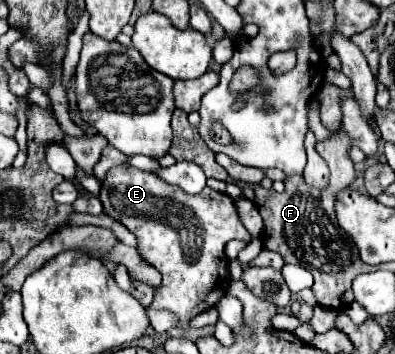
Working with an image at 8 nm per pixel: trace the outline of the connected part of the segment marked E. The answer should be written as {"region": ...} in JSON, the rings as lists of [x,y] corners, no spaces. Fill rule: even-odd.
{"region":[[[111,167],[105,175],[105,179],[101,181],[99,199],[103,203],[105,213],[109,217],[113,217],[115,221],[123,223],[137,237],[137,251],[139,251],[141,259],[161,273],[163,281],[155,291],[155,297],[151,303],[153,307],[175,313],[181,321],[181,327],[187,327],[193,317],[215,307],[225,297],[227,287],[231,283],[231,275],[227,271],[229,259],[225,257],[223,247],[231,239],[241,239],[245,243],[251,241],[249,231],[243,227],[243,223],[237,217],[235,203],[231,197],[227,197],[225,193],[217,193],[209,187],[205,187],[197,195],[189,195],[189,193],[183,193],[179,187],[161,181],[155,173],[139,171],[135,167],[129,167],[129,169]],[[223,257],[225,257],[225,273],[219,273],[219,265],[221,265]]]}

